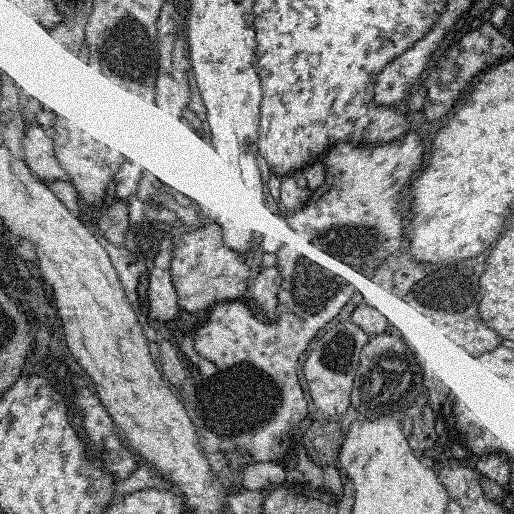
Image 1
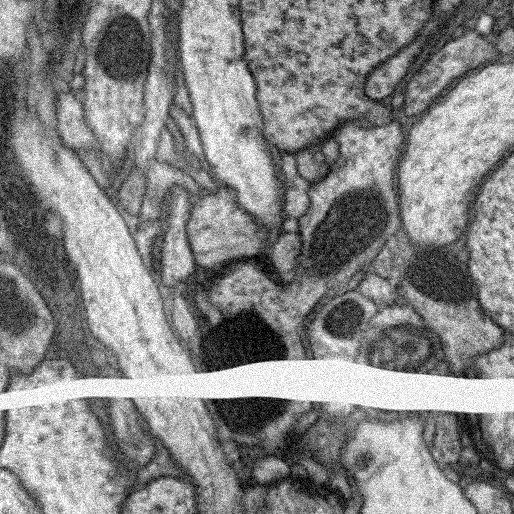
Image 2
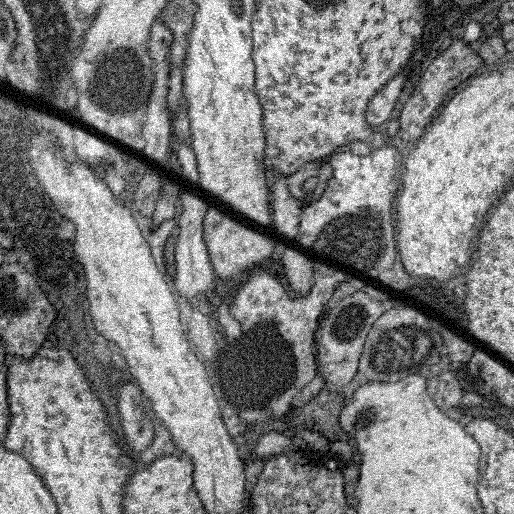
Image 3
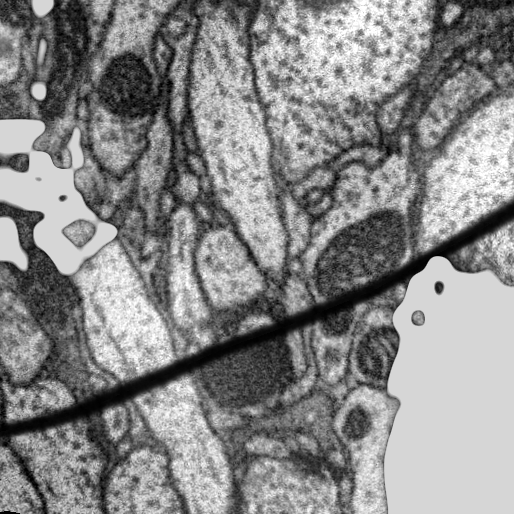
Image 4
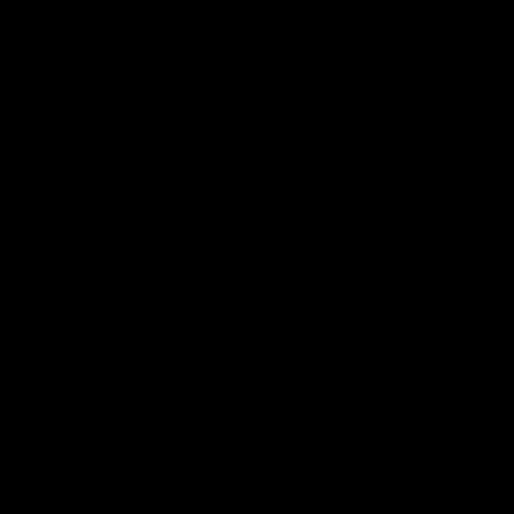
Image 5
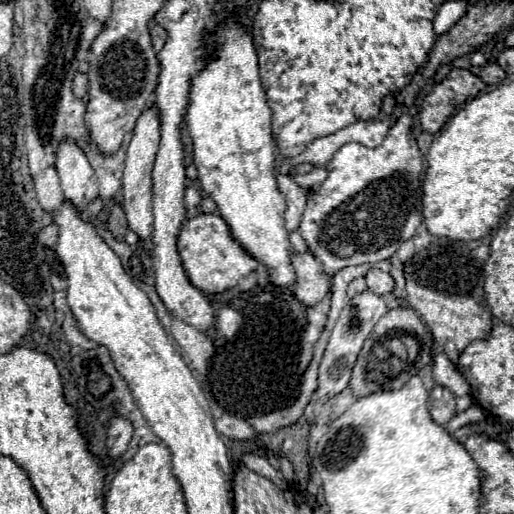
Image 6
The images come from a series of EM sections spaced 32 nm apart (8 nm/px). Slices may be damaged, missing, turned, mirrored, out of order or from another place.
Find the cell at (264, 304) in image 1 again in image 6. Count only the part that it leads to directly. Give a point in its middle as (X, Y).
(314, 285)

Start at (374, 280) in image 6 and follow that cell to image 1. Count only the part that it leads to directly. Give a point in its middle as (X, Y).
(371, 320)

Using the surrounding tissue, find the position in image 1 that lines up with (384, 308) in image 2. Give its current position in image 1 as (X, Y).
(373, 338)

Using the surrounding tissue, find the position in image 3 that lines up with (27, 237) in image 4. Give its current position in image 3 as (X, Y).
(41, 219)

